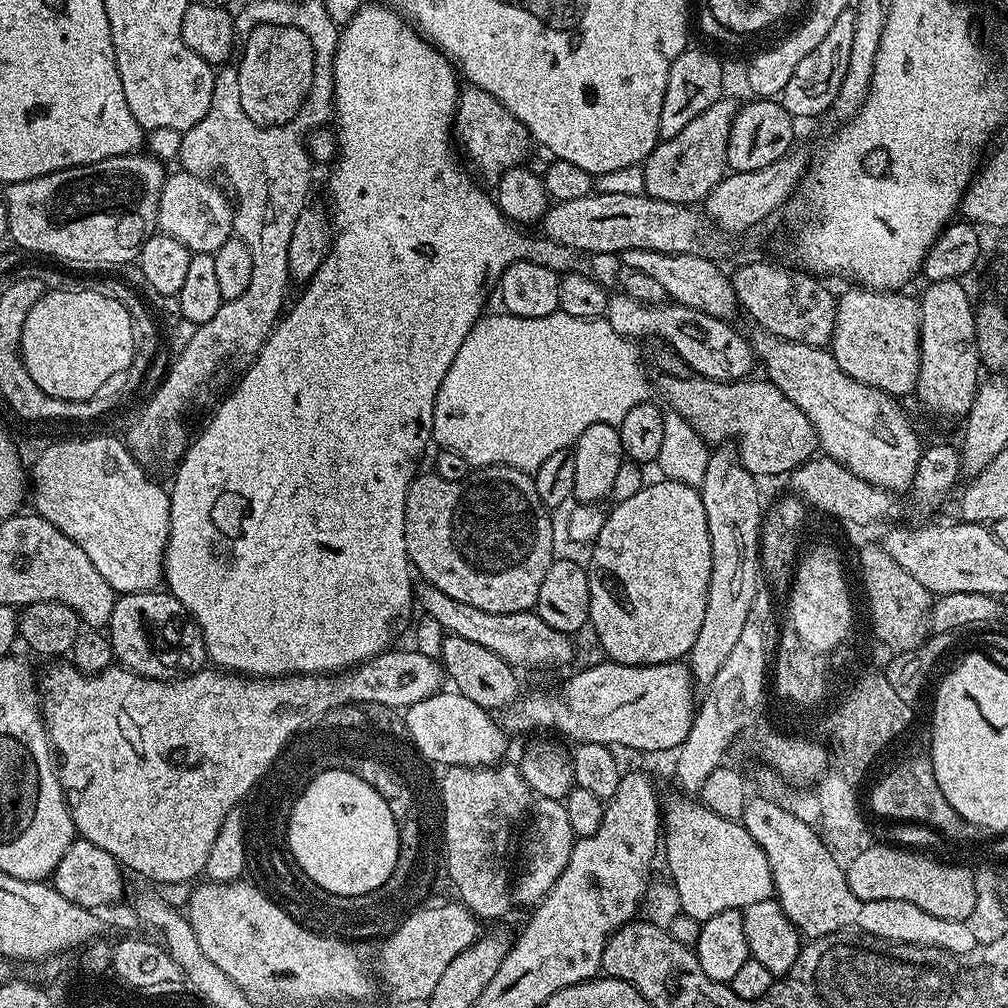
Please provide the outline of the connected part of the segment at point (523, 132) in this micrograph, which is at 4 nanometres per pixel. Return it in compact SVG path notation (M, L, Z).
M471 86L465 87L456 100L454 136L459 147L461 144L468 155L467 163L480 171L481 181L498 181L504 172L523 165L527 161L528 151L534 148L532 135L526 126L522 126L522 122L518 122L518 118L514 118L514 114L510 114L498 98L494 98L494 94Z

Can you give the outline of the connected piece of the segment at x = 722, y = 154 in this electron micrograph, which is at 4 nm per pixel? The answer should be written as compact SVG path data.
M721 98L710 106L710 110L702 110L690 126L682 129L682 134L674 134L674 138L661 140L650 155L644 159L642 165L644 170L644 191L649 196L658 198L662 202L674 202L675 204L687 204L689 206L699 205L718 186L729 171L726 150L730 142L730 126L736 117L737 101Z

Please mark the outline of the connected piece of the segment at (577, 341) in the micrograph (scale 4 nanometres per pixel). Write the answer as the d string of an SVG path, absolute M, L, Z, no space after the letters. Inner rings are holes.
M556 311L554 314L546 314L546 318L518 318L507 314L491 316L485 314L477 320L475 326L466 334L466 342L462 342L454 362L450 362L450 370L446 370L446 378L442 378L442 386L438 390L438 398L434 402L434 426L432 427L432 440L440 443L439 447L446 452L462 454L466 462L473 469L489 468L495 464L505 464L511 468L517 468L529 474L535 474L538 466L550 458L550 454L558 454L563 448L571 449L576 440L586 430L595 424L615 424L619 426L622 418L634 410L634 406L645 403L649 399L648 384L650 388L650 376L644 373L640 365L640 356L636 353L631 339L624 339L614 332L610 322L606 318L587 320L586 318L574 318L565 312Z

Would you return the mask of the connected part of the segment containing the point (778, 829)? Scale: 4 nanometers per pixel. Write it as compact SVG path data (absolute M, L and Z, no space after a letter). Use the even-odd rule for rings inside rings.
M753 795L746 802L742 823L750 838L762 846L772 867L774 899L782 906L786 918L794 922L801 937L815 938L855 930L883 940L896 940L899 944L940 948L957 958L977 951L976 932L969 921L934 918L934 914L926 914L926 910L910 902L866 902L854 895L845 869L839 864L841 861L825 844L817 829L800 818L794 818L794 814L781 807L775 799Z

